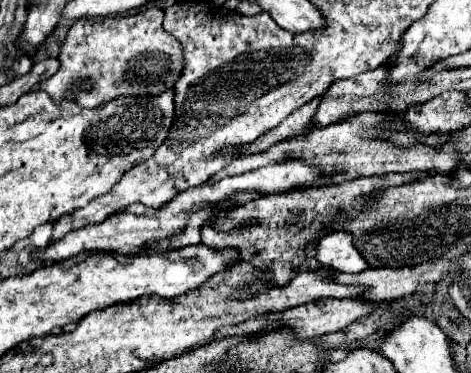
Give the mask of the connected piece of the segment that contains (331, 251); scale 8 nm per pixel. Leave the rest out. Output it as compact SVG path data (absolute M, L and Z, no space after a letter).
M332 231L316 247L316 259L326 267L342 273L360 273L368 269L366 259L354 247L354 237L348 231Z

